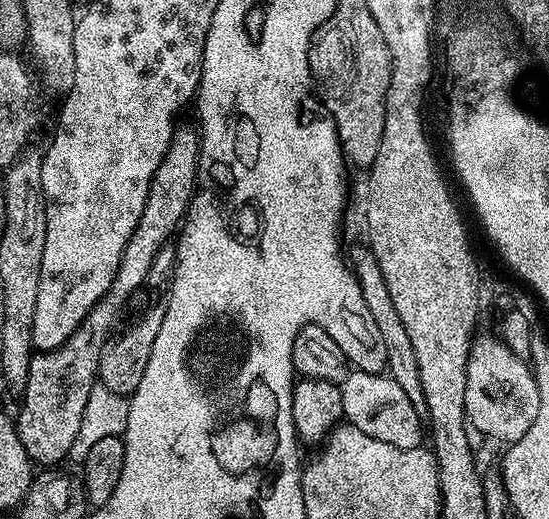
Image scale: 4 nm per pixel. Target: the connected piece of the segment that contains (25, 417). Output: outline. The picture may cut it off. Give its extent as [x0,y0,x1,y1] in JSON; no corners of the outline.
[17,128,201,466]

